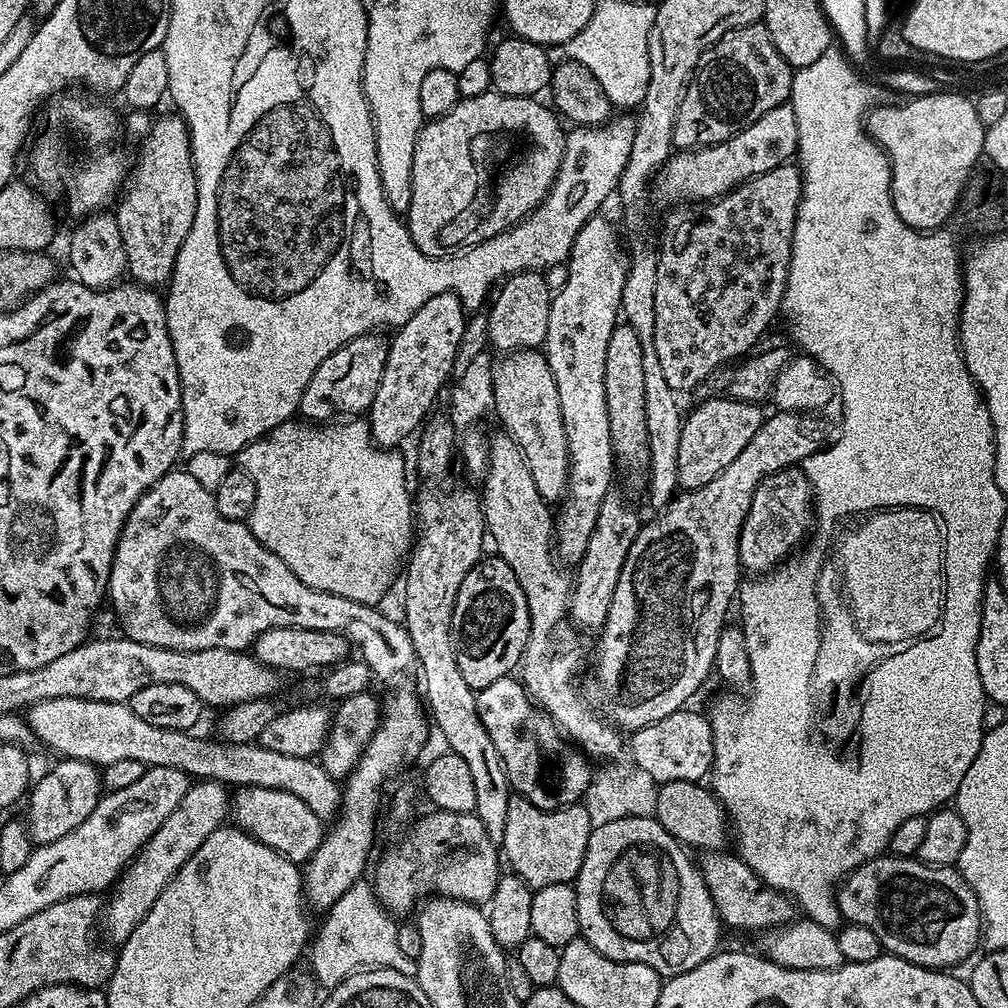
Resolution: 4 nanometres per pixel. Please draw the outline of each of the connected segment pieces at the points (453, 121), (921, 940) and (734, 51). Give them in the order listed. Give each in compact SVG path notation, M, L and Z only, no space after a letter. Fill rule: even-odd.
M489 90L477 96L461 98L446 115L429 119L421 128L418 138L414 142L412 189L410 190L410 206L406 213L406 223L414 246L418 246L418 250L422 250L422 254L444 258L449 254L459 253L463 249L471 248L474 244L486 242L486 238L494 238L494 234L502 234L507 228L513 228L525 216L543 205L552 184L556 181L558 170L562 166L566 132L565 129L560 129L561 117L547 103L544 105L539 104L540 102L539 99L531 96L504 96L498 91Z
M881 854L875 856L873 860L866 861L862 866L858 866L849 876L844 877L840 881L836 893L836 904L840 907L841 917L847 923L866 926L873 934L878 934L878 942L885 953L897 956L906 962L917 964L923 968L934 968L937 970L955 969L955 964L962 963L976 947L979 949L982 944L982 917L980 915L980 907L978 906L978 898L974 894L972 887L964 881L964 877L952 866L947 868L933 868L931 864L924 864L919 858Z
M763 22L747 24L741 28L730 30L718 38L712 47L702 54L692 81L688 83L688 93L678 110L678 118L674 122L672 142L677 149L691 150L707 148L710 144L721 144L734 134L738 134L746 126L758 122L766 110L774 110L774 106L789 103L792 94L792 78L794 70L778 54L778 46L770 38L770 30Z

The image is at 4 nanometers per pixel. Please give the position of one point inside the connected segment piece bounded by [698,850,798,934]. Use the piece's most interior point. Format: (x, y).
(743, 901)

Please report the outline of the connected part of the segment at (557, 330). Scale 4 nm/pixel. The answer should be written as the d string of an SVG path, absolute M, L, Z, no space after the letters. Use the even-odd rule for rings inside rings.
M597 214L589 218L584 223L582 230L578 230L578 238L574 238L572 253L568 255L566 269L568 273L564 276L564 285L555 289L552 305L550 306L550 326L546 326L546 338L542 345L542 351L548 358L548 365L554 374L554 382L558 386L558 402L562 402L562 426L566 426L566 446L568 447L568 491L564 494L564 499L559 501L558 511L554 516L554 552L561 561L569 560L572 566L579 565L580 560L586 554L586 544L590 542L590 534L594 534L594 526L598 522L598 510L602 506L604 497L608 495L612 484L612 471L618 468L616 454L610 438L610 418L606 410L606 345L610 342L610 334L614 334L618 321L621 319L620 303L622 302L622 286L628 277L628 259L626 248L620 245L620 236L616 233L616 228L604 217L604 214Z

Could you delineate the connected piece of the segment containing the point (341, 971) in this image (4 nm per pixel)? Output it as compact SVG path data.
M357 882L327 909L320 929L315 929L310 944L312 965L310 971L321 989L331 990L338 987L348 976L370 968L389 968L398 974L415 977L416 961L406 958L398 947L397 921L386 911L376 898L375 887L371 883Z

